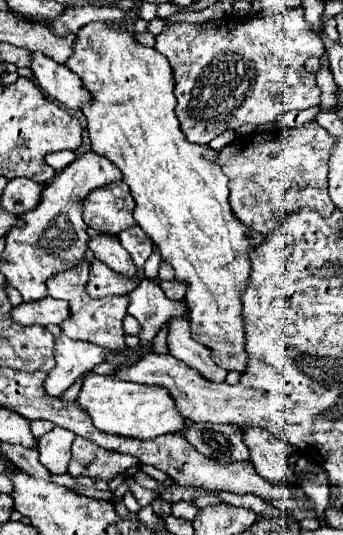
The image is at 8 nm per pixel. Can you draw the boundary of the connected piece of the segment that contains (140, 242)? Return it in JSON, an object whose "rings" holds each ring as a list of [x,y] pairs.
{"rings":[[[133,225],[129,229],[125,229],[123,233],[117,235],[121,245],[129,251],[129,255],[135,259],[137,267],[139,267],[139,277],[143,277],[143,263],[149,259],[149,255],[153,253],[153,245],[151,239],[143,233],[143,229],[139,229],[139,225]]]}

